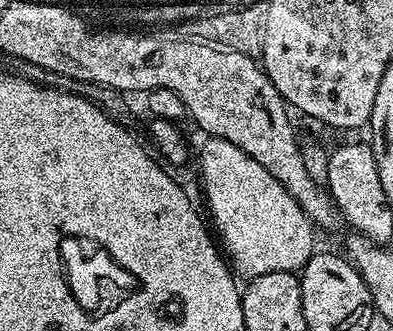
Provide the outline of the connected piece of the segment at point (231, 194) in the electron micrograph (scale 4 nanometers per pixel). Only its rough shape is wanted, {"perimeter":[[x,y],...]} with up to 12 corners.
{"perimeter":[[209,137],[201,177],[234,270],[291,273],[315,226],[247,151]]}

